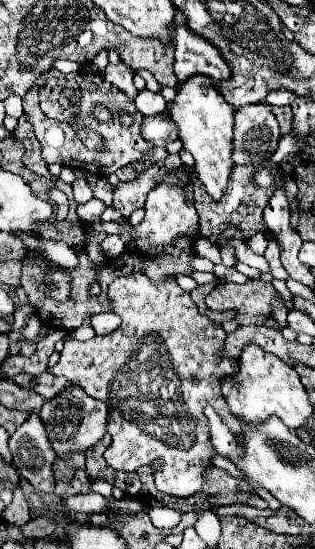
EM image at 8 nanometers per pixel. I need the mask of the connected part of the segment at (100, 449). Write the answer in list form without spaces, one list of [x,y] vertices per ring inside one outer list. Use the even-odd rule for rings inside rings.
[[[108,434],[98,440],[90,450],[86,450],[86,470],[90,476],[102,476],[102,470],[106,466],[104,462],[104,450],[108,448]]]

